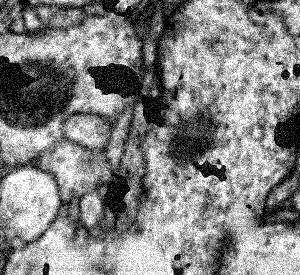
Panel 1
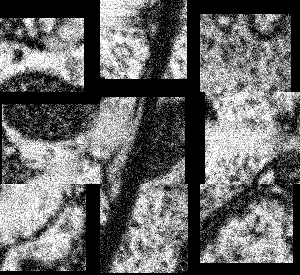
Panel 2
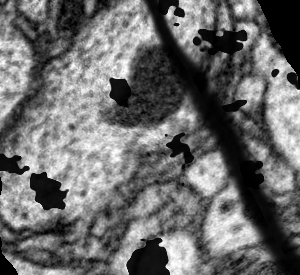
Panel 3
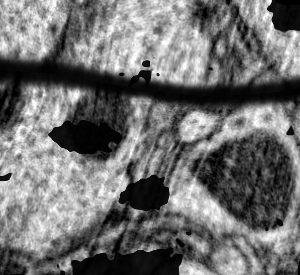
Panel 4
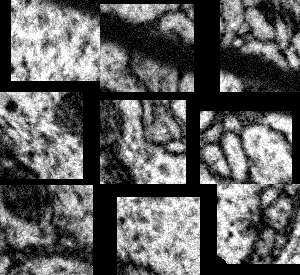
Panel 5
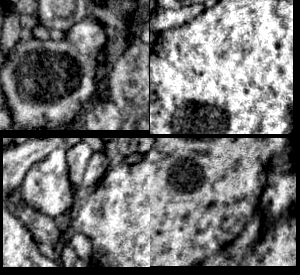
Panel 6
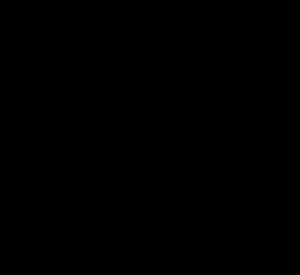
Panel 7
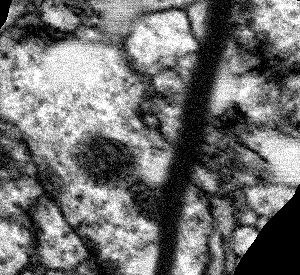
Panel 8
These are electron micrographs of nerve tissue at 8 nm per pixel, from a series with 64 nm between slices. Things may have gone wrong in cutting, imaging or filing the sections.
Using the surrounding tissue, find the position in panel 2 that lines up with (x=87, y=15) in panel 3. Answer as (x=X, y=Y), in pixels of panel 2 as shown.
(x=277, y=150)

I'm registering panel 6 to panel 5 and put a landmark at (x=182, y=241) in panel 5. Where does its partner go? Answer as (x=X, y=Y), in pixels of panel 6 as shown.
(x=164, y=234)

